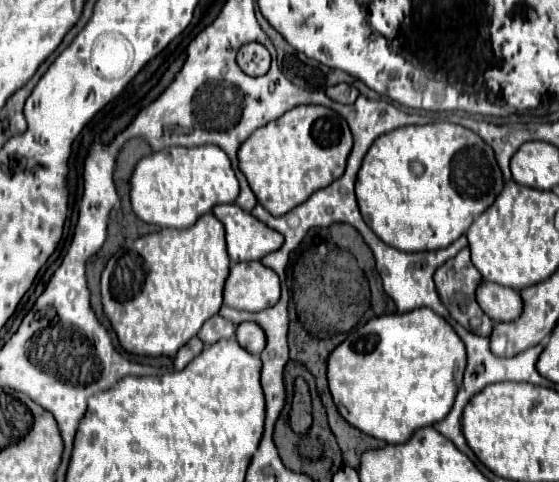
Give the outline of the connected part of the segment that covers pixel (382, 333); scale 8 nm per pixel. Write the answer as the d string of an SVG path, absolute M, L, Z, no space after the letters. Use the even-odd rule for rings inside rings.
M422 307L410 313L380 315L370 319L364 327L356 327L346 335L346 341L332 351L328 359L328 385L334 403L342 417L360 431L384 439L388 443L402 443L414 429L434 425L450 413L454 393L458 393L460 361L466 359L466 347L450 323L434 311Z

